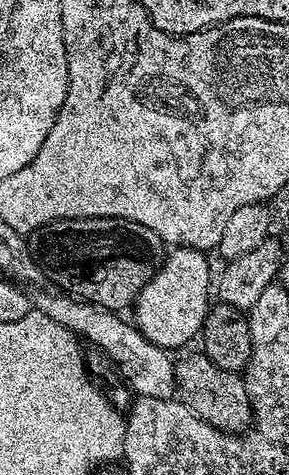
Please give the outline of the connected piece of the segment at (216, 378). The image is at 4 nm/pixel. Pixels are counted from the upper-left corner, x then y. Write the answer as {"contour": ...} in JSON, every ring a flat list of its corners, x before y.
{"contour":[[202,352,187,354,175,362,175,388,178,401,184,402,198,418,226,434,241,434,253,421,249,392,245,392,242,377,225,372,225,368,217,368,217,364]]}

